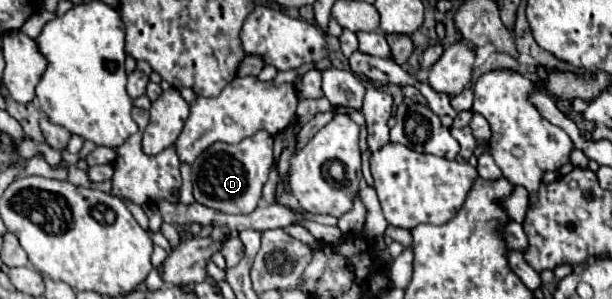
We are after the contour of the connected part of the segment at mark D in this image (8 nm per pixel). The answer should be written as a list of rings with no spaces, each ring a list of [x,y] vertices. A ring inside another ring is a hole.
[[[260,130],[234,146],[226,142],[214,142],[192,164],[192,186],[196,202],[224,214],[250,214],[258,206],[262,186],[266,184],[270,166],[274,162],[272,146],[274,138],[266,130]]]

